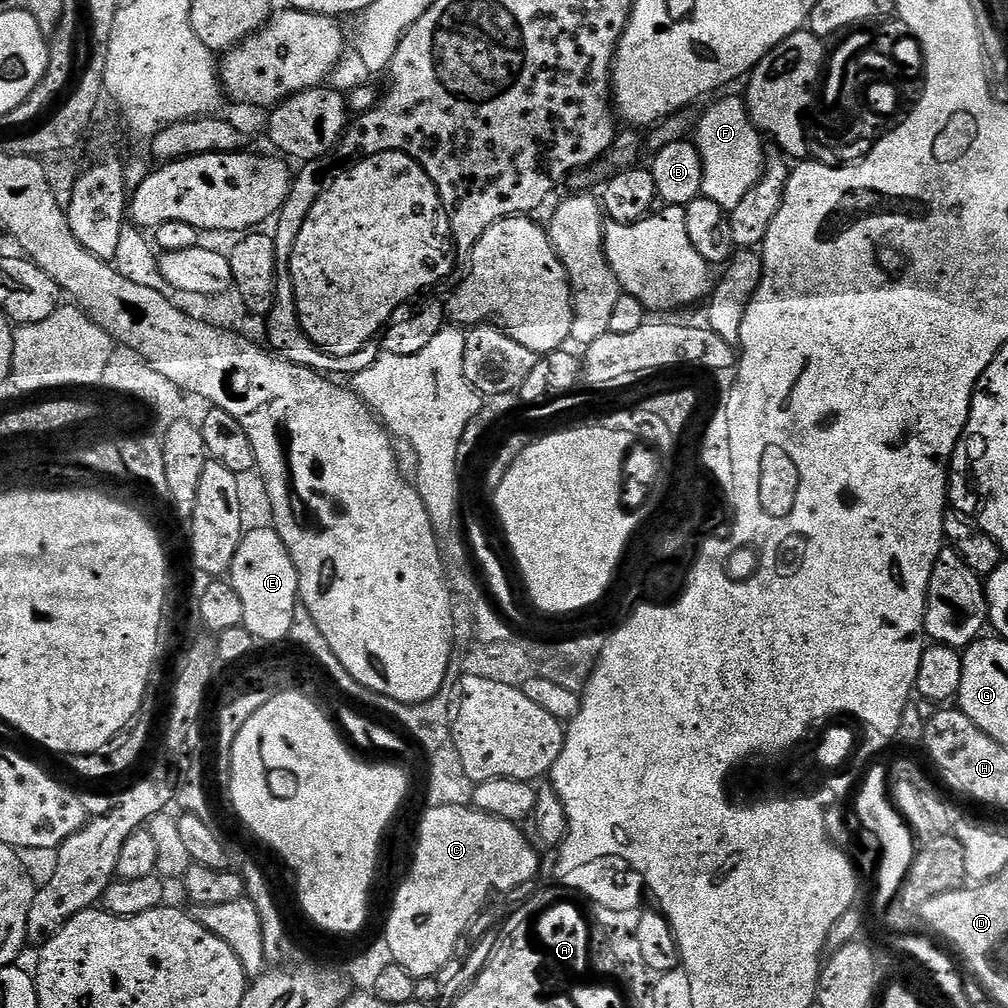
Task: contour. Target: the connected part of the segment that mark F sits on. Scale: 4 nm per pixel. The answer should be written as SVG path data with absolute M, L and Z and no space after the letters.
M743 95L728 96L708 108L708 113L696 128L694 143L702 158L702 194L710 202L718 202L725 212L731 214L734 206L746 198L764 172L766 151L760 131L752 125Z

